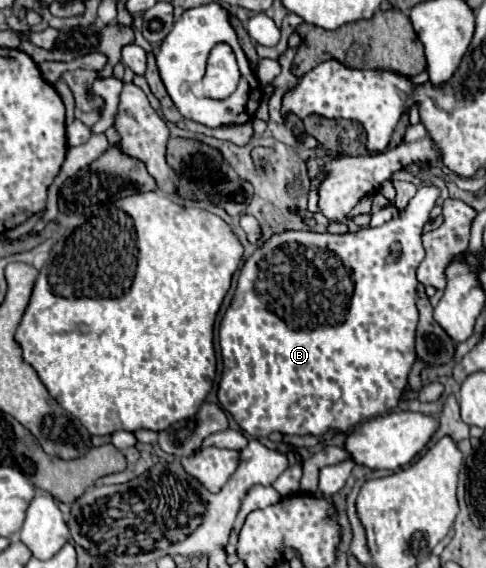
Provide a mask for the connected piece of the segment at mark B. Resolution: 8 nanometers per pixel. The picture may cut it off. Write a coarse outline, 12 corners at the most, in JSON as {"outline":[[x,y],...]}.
{"outline":[[441,190],[247,258],[219,328],[255,438],[397,406]]}

